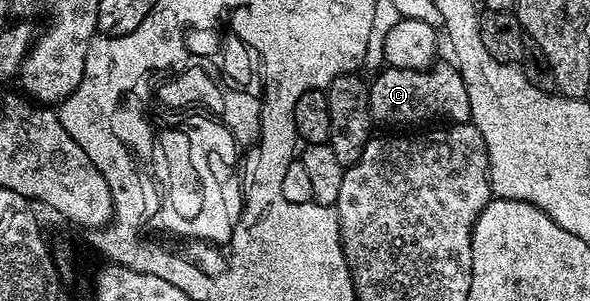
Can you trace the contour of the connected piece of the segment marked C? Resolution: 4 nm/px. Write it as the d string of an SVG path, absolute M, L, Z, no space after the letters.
M440 60L424 70L384 68L373 78L376 79L371 79L368 99L372 117L377 123L416 128L419 122L432 122L435 118L449 118L449 123L464 124L472 117L470 96L466 96L466 84L455 65L448 63L447 66Z

